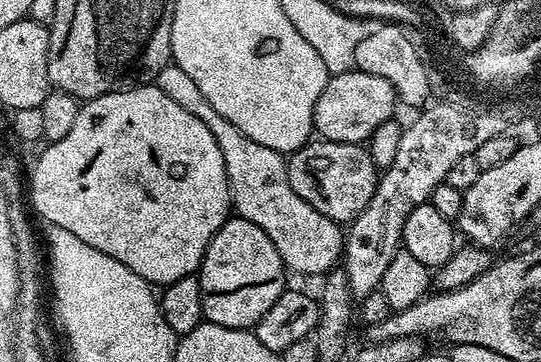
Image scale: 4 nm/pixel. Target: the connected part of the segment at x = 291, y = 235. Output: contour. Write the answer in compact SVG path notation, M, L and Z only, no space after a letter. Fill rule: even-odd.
M173 62L167 64L165 70L155 76L153 83L156 88L165 90L165 94L169 94L177 106L201 118L201 122L213 130L213 138L217 138L217 146L221 146L221 154L225 158L227 185L231 187L234 211L269 234L269 242L277 246L277 254L281 254L284 269L291 271L292 268L303 276L319 278L340 263L344 229L336 221L325 218L325 214L313 210L305 198L297 198L293 186L289 186L284 153L269 150L269 146L261 146L261 142L253 142L253 138L241 134L241 130L237 130L229 118L221 118L221 114L217 114L217 110L205 102L205 94L197 90L193 78L189 78L181 66Z

